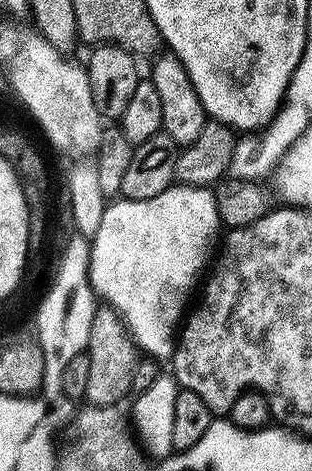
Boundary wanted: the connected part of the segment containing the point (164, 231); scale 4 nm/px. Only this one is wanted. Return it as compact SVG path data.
M175 184L165 189L159 196L151 197L149 200L131 201L129 199L119 198L106 205L103 218L101 218L101 224L99 224L99 228L97 229L97 234L95 234L90 243L89 282L95 296L102 301L104 299L106 301L104 303L120 315L121 321L126 326L134 345L144 355L147 353L155 358L165 359L165 361L172 357L173 350L176 346L177 331L189 302L187 298L190 296L190 291L199 274L201 272L203 274L204 270L208 267L210 261L209 254L213 244L214 246L216 245L217 239L215 240L215 238L217 232L219 231L220 233L220 230L221 225L218 216L216 195L208 187Z

